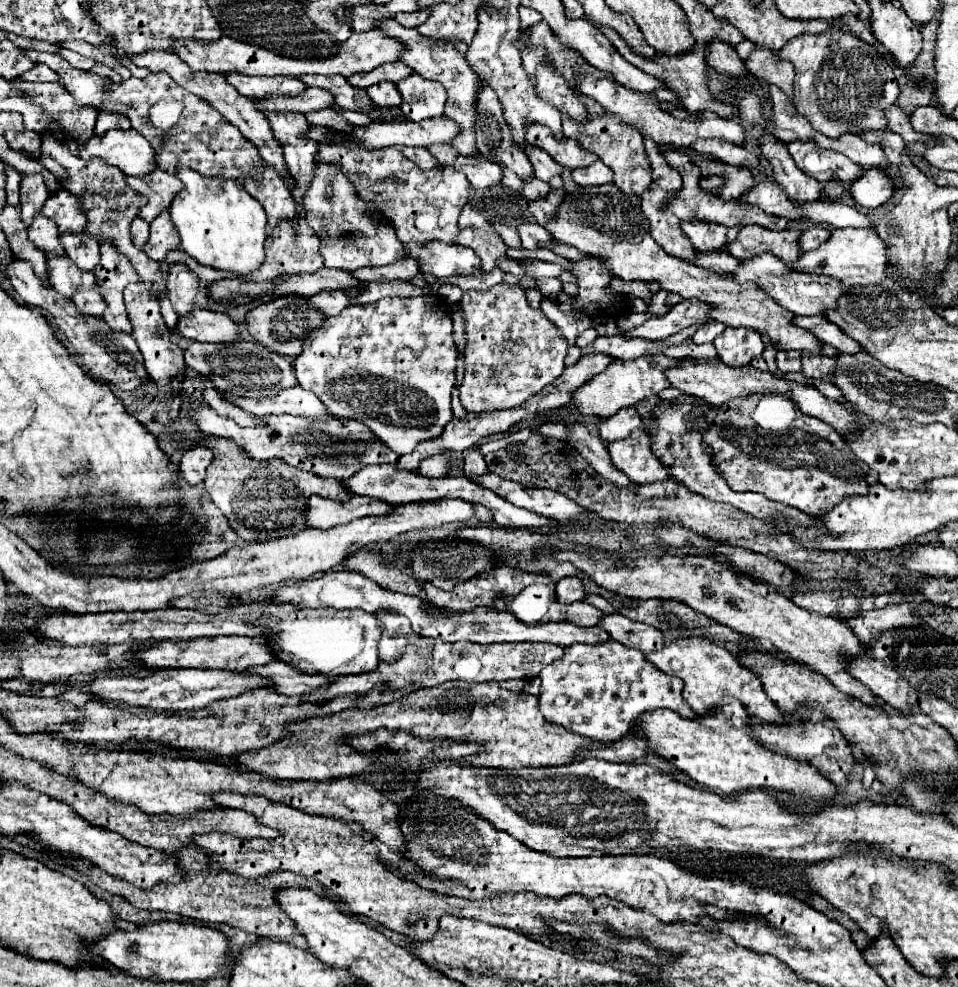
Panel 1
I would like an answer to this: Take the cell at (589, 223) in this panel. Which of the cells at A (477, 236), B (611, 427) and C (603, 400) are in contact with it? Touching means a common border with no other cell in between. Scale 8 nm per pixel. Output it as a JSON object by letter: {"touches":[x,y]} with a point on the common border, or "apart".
{"A":"apart","B":"apart","C":"apart"}

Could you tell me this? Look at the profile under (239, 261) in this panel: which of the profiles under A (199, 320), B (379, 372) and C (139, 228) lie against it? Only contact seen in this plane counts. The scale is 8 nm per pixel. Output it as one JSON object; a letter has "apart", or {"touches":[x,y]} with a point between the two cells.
{"A":"apart","B":"apart","C":"apart"}

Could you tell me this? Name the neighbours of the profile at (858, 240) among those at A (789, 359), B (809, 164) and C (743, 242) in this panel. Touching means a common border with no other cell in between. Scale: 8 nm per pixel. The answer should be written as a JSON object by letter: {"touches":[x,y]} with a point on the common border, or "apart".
{"A":"apart","B":"apart","C":{"touches":[796,259]}}

